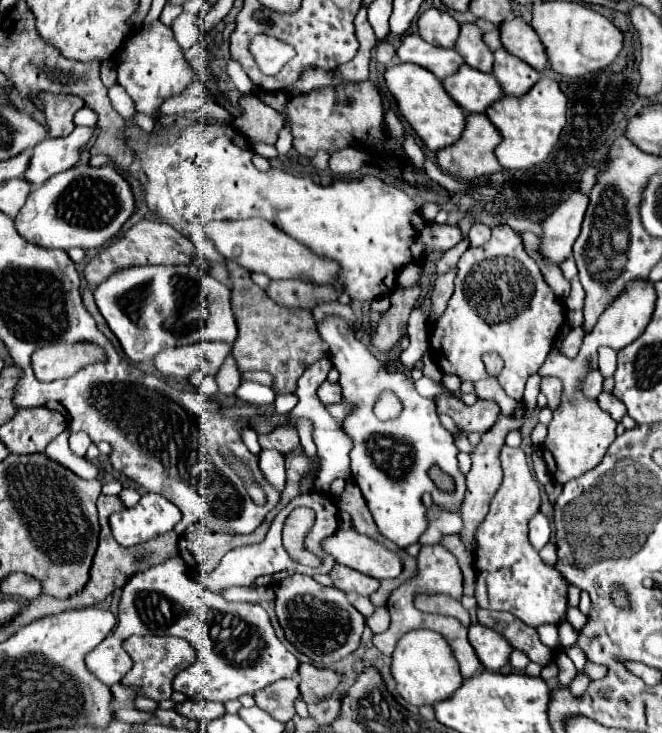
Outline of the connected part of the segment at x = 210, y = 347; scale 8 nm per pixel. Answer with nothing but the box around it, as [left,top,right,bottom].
[155,342,233,378]

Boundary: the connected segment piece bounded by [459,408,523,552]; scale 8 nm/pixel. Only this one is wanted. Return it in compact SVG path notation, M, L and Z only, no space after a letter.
M519 408L513 416L505 416L505 414L499 414L497 422L493 424L493 430L487 430L483 436L481 436L481 442L477 444L475 452L471 454L471 460L473 460L473 466L467 474L467 492L465 492L465 500L463 500L463 508L461 508L461 518L465 520L465 526L463 530L459 532L461 540L465 542L465 546L473 552L475 550L475 530L479 526L479 522L485 518L487 510L489 510L489 502L493 498L493 494L497 492L497 486L501 484L501 478L503 478L503 472L501 472L501 462L499 462L499 452L501 452L501 446L505 446L505 436L513 430L521 430L523 426L523 410Z

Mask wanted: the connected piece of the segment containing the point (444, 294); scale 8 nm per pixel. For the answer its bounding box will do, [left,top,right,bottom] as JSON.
[429,266,457,326]

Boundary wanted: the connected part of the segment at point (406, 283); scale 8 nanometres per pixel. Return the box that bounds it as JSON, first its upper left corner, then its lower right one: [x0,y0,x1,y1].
[397,263,419,288]

